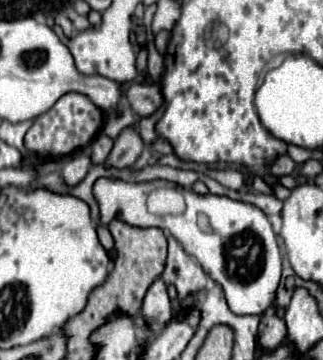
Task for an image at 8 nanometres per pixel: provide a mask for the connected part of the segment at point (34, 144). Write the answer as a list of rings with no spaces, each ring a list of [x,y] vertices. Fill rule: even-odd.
[[[67,93],[41,117],[35,119],[33,127],[25,135],[25,147],[33,153],[39,155],[49,155],[49,157],[65,157],[77,149],[87,147],[101,131],[103,125],[103,111],[97,109],[89,101],[89,97],[81,97],[79,93]]]

